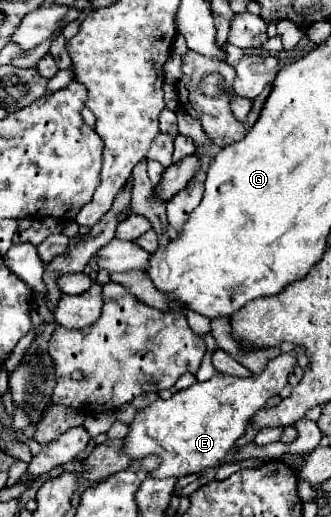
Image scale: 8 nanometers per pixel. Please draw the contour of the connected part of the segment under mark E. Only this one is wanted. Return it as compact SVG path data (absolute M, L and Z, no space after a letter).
M295 348L289 354L281 354L269 360L263 372L247 378L217 372L211 380L195 382L193 386L175 392L169 400L149 404L139 410L131 422L129 434L125 436L125 452L131 458L145 458L149 454L159 456L161 466L153 470L153 478L181 478L219 466L235 442L245 434L255 412L287 384L287 376L295 368L297 356L303 352L303 348Z

